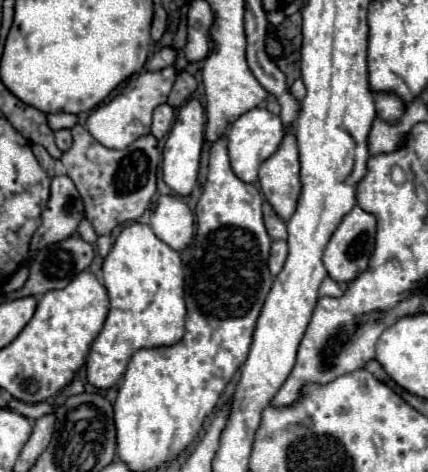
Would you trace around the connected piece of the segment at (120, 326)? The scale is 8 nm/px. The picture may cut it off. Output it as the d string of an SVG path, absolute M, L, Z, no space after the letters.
M130 222L128 226L124 226L118 240L114 242L114 248L104 260L102 272L104 272L104 286L110 298L110 312L104 322L104 328L92 342L92 348L86 360L86 372L88 372L88 382L92 386L106 390L120 382L120 378L126 372L128 360L136 350L174 346L184 338L186 302L184 302L184 276L182 276L184 266L182 266L180 254L170 246L166 246L162 240L158 240L148 224Z

